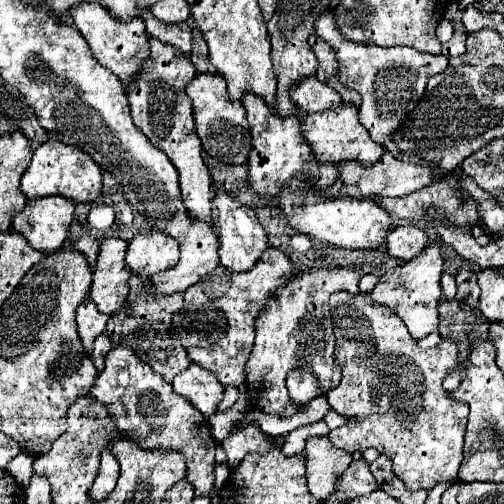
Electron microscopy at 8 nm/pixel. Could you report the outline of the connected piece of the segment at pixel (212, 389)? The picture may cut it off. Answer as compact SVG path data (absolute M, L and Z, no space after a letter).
M194 362L188 370L174 378L172 388L176 394L184 396L194 408L198 408L204 416L212 416L216 412L216 406L220 404L224 394L224 386L218 382L216 374L204 370Z

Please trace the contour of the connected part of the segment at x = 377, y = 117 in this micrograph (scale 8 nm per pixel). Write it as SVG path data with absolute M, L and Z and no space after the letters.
M334 10L322 12L320 20L314 24L316 36L324 40L334 52L338 60L338 80L346 86L356 90L362 96L362 104L358 110L358 120L360 124L370 132L372 140L380 146L384 146L388 152L392 152L398 160L402 158L404 162L414 162L414 164L424 164L418 156L404 154L394 142L392 142L392 132L400 128L404 118L412 112L412 108L418 104L418 100L424 96L426 84L430 76L444 72L448 66L446 56L432 56L424 52L416 52L412 48L380 48L372 44L356 44L346 40L334 20Z

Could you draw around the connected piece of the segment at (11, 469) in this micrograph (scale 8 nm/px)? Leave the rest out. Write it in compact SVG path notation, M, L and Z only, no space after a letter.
M20 452L16 458L12 458L6 466L6 472L18 480L20 486L28 486L30 476L32 476L32 464L34 464L34 456L28 452Z

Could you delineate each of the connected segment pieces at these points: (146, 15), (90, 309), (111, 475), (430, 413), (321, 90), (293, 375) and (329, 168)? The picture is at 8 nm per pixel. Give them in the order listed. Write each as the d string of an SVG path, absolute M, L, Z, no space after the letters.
M144 10L142 20L146 22L146 30L152 38L158 38L162 42L168 42L172 46L176 46L178 50L182 50L184 54L188 54L192 50L192 30L186 22L180 24L162 24L158 22L150 10Z
M86 300L82 304L82 320L76 320L76 322L78 322L80 340L86 348L86 352L92 352L92 344L100 334L104 334L108 320L110 320L110 316L102 314L96 308L96 304L92 304L92 300Z
M110 444L102 450L100 456L100 468L98 468L98 476L94 480L94 484L90 486L90 498L92 500L104 500L108 498L108 494L114 490L116 480L120 474L120 464L114 460L112 452L110 452Z
M338 292L330 296L330 314L334 324L336 348L334 362L342 370L340 384L328 392L330 406L352 418L346 426L336 428L328 434L330 442L336 448L346 452L363 452L372 446L386 454L392 460L392 472L406 484L410 490L432 490L440 482L458 482L458 466L462 462L462 442L466 432L466 416L468 404L456 402L442 388L442 380L448 372L456 370L458 364L458 344L452 340L444 340L440 346L422 350L408 330L404 322L392 314L386 306L374 304L370 296L350 296L348 292Z
M316 76L304 78L300 80L300 84L296 84L290 90L290 98L292 102L306 114L312 112L322 112L322 110L330 110L330 108L338 108L342 106L342 98L336 90L332 90L328 84L316 80Z
M292 370L288 374L288 390L296 404L308 404L312 398L320 396L316 376L304 370Z
M338 164L320 166L320 188L328 188L338 178Z

